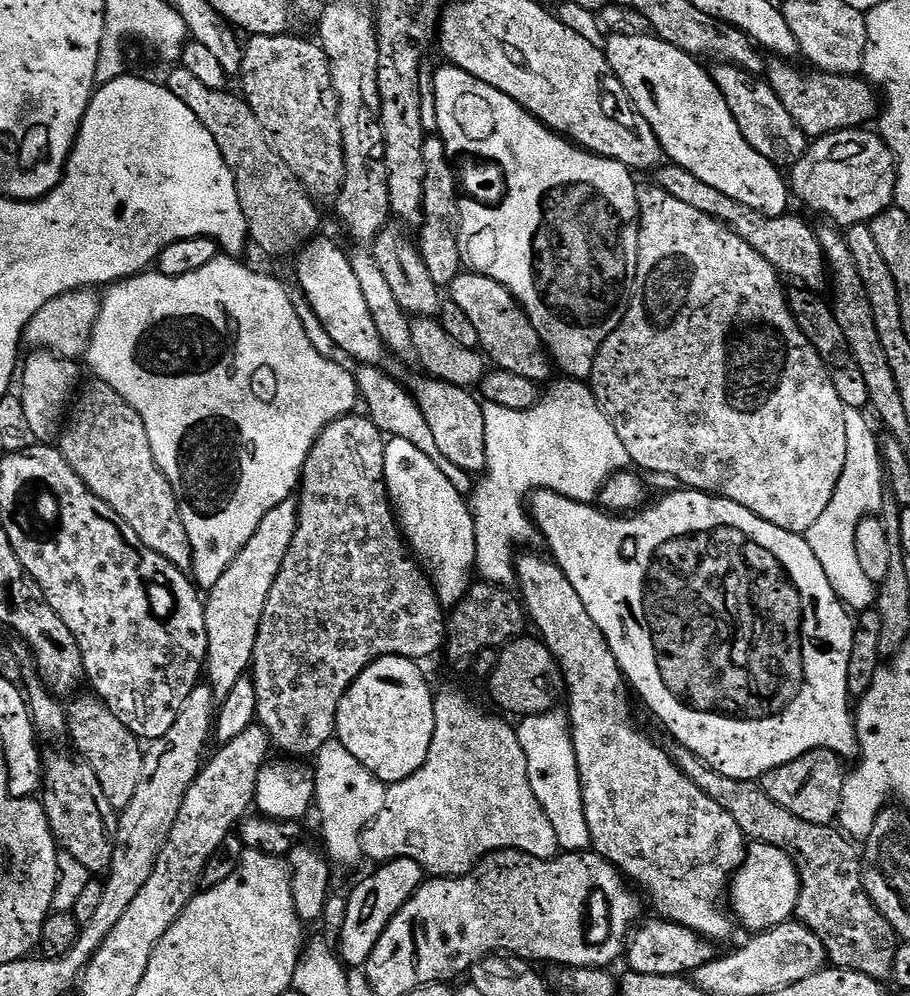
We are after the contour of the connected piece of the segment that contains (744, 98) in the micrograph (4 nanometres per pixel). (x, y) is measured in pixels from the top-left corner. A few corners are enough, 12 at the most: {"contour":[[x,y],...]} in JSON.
{"contour":[[732,64],[710,71],[742,138],[781,170],[809,137],[767,79]]}

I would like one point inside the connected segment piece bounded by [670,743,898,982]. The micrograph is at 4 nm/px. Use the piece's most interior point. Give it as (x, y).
(833, 904)

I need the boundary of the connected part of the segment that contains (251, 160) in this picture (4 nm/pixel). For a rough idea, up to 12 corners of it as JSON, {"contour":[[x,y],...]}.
{"contour":[[166,79],[234,174],[250,240],[291,257],[320,212],[247,100]]}

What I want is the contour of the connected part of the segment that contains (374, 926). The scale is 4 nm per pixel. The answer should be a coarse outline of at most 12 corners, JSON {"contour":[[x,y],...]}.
{"contour":[[410,858],[358,881],[346,896],[338,955],[368,963],[394,914],[420,889]]}

